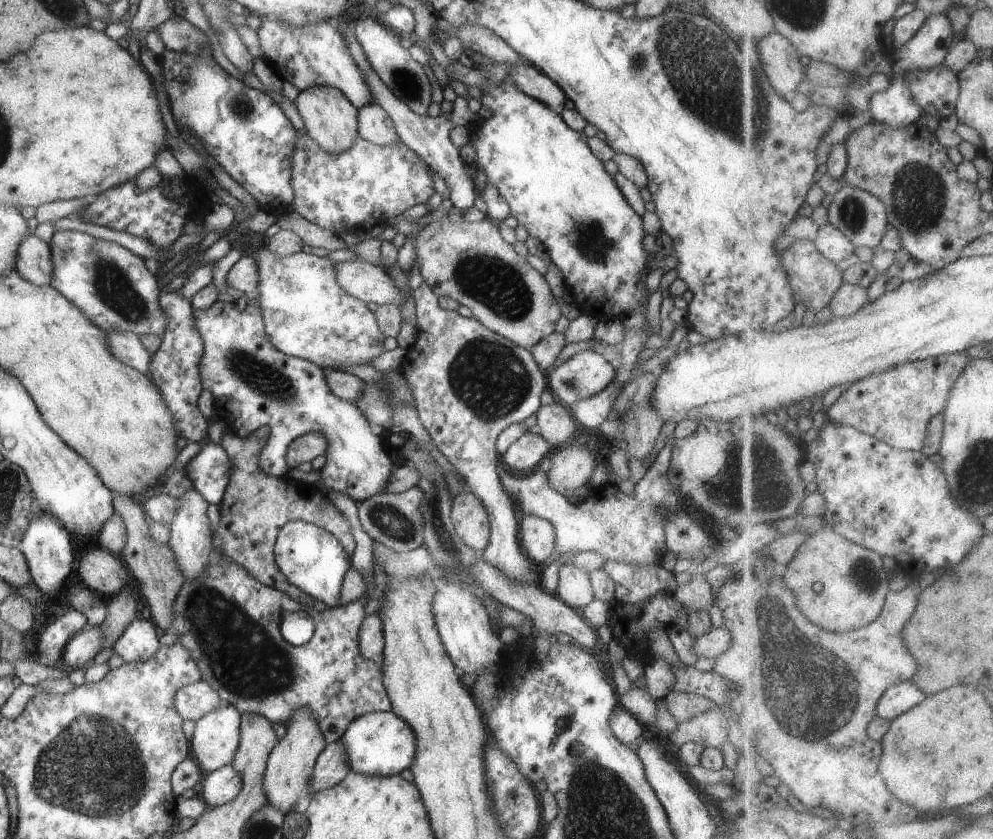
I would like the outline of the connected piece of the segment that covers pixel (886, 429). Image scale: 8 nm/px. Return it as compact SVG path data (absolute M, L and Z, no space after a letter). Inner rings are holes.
M960 352L896 366L896 368L886 370L883 374L878 374L876 378L868 378L868 380L862 380L862 382L850 386L829 408L828 415L836 423L854 426L858 430L882 439L883 442L890 443L891 446L901 450L923 451L932 420L938 414L945 413L952 397L952 390L955 390L956 382L963 378L964 370L967 370L967 367L972 364L972 360L973 358L968 352Z

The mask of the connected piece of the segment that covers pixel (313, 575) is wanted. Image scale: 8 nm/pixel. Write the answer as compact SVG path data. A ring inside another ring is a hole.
M290 522L279 532L273 548L274 557L281 574L289 584L306 592L326 607L337 608L344 576L351 568L351 555L346 554L338 538L310 523Z

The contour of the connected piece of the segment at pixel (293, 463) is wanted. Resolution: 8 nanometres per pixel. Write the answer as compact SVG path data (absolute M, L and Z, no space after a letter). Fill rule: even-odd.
M308 432L305 436L296 438L286 452L287 465L295 468L305 462L312 462L314 458L325 455L328 450L328 440L324 434Z

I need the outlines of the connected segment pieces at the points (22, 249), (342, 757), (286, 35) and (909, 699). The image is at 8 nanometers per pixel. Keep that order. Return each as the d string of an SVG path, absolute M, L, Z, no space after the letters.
M34 234L20 240L14 264L18 274L36 286L49 286L52 282L50 246Z
M332 742L320 752L316 760L312 776L310 776L310 796L336 786L351 772L348 754L344 752L342 742Z
M266 16L262 18L261 27L256 33L261 50L260 58L282 81L288 81L299 91L317 85L336 88L356 109L374 103L364 72L356 66L340 24L333 22L332 18L322 18L314 24L292 26L278 18Z
M912 682L898 684L884 694L879 706L879 717L896 721L904 712L922 704L926 698L928 698L928 694L922 692L916 684L912 684Z

